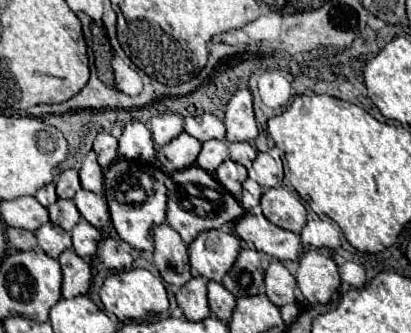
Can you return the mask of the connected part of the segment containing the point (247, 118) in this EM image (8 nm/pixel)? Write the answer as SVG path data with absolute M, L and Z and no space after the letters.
M249 88L237 90L225 110L227 142L249 142L255 140L259 130L253 114L253 96Z

